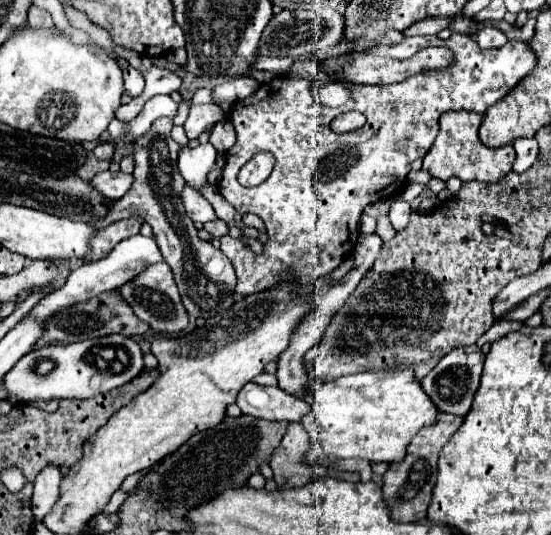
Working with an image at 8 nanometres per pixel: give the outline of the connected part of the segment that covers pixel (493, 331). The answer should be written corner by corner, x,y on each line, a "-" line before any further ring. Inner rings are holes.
512,320
495,322
491,328
476,341
476,345
483,347
486,343
493,343
510,332
518,331
521,326
521,322

